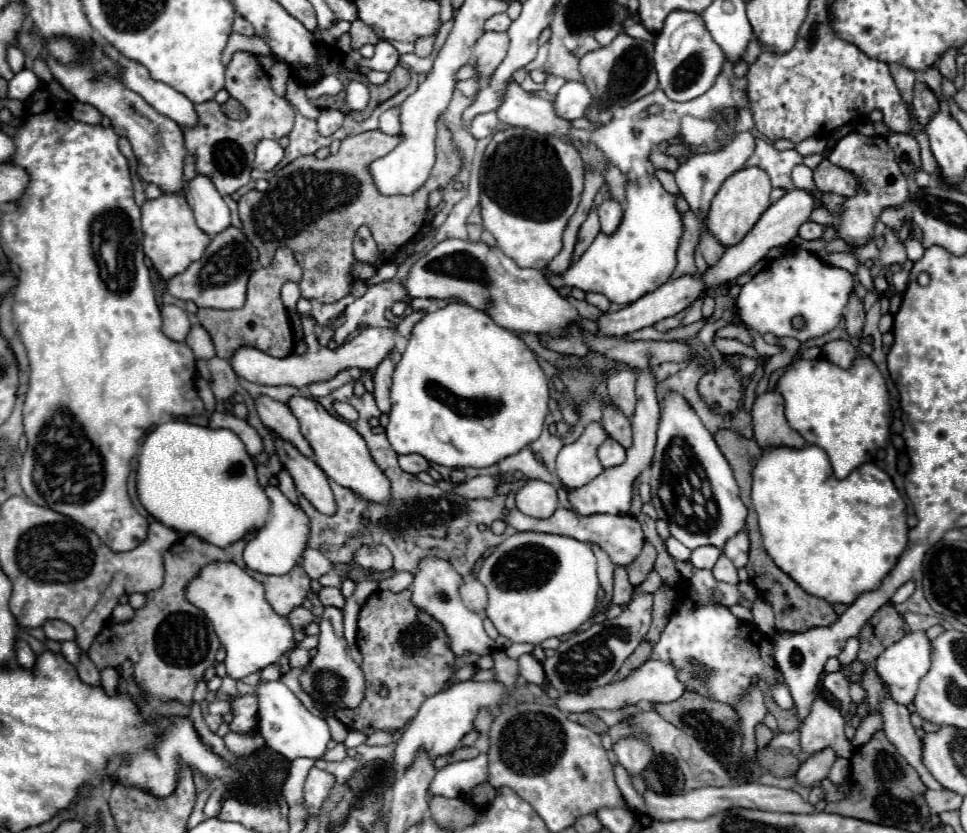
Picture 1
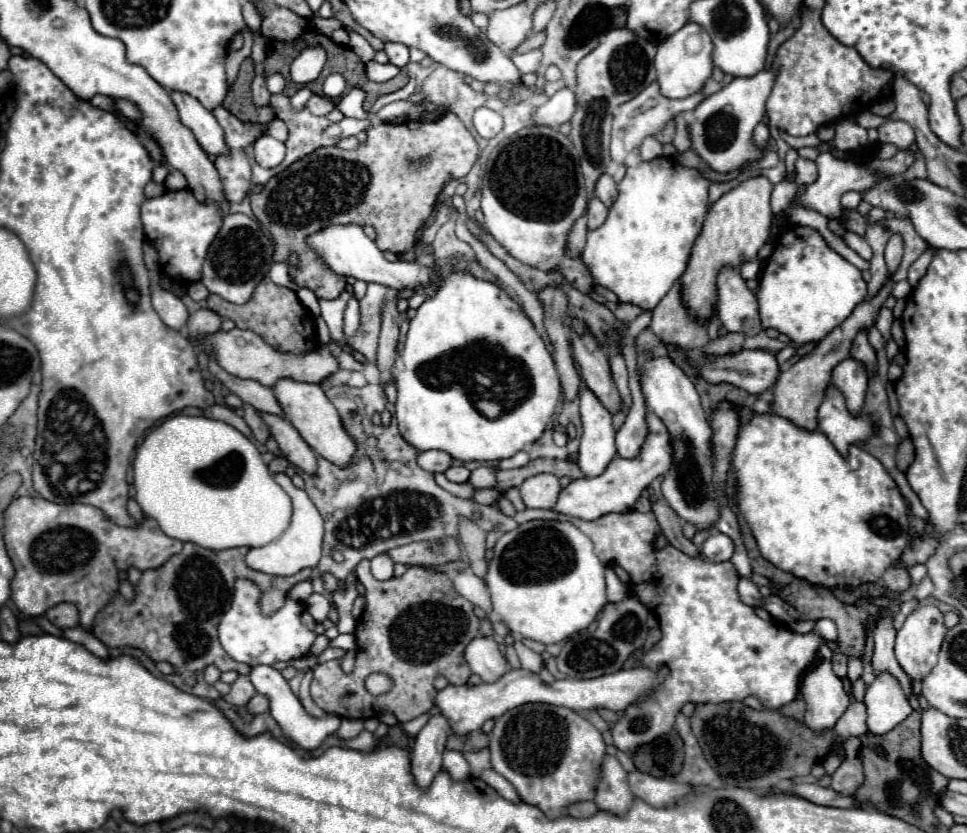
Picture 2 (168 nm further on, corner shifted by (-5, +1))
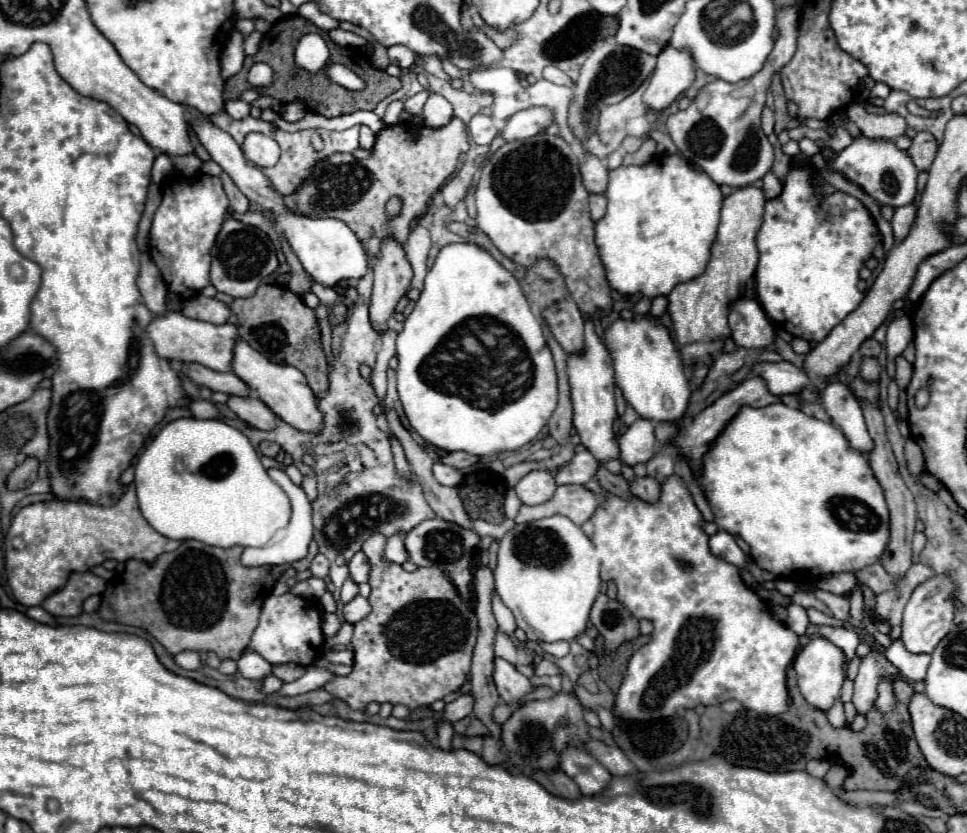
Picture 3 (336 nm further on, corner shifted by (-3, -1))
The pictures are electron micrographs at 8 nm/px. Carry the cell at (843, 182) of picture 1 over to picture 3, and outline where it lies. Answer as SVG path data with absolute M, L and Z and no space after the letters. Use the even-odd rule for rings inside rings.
M919 132L915 138L913 138L913 144L907 152L911 156L911 160L915 162L917 170L929 170L935 154L937 154L937 142L931 134L927 132Z

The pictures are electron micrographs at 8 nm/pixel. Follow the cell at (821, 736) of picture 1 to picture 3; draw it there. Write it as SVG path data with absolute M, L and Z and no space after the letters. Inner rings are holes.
M815 638L811 640L795 658L793 668L797 672L797 686L803 694L803 698L817 710L821 712L829 712L829 708L835 704L835 700L841 696L841 686L845 680L845 672L843 672L843 662L845 662L845 654L841 648L833 646L829 640L825 638Z

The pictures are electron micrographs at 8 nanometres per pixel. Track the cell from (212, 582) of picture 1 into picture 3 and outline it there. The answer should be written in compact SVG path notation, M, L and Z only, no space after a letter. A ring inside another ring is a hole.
M287 592L283 596L269 596L263 602L259 626L255 628L255 632L249 640L249 646L243 652L255 650L257 654L261 654L273 666L285 664L285 662L309 666L315 660L315 656L319 654L323 642L325 642L325 636L321 632L319 608L309 600Z

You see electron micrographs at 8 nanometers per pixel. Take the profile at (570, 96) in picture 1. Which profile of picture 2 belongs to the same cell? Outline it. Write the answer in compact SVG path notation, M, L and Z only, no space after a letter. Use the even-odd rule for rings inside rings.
M561 88L559 92L555 92L543 106L535 108L531 114L531 120L537 126L549 126L549 128L557 128L563 122L569 122L573 116L573 108L575 108L575 96L571 88Z

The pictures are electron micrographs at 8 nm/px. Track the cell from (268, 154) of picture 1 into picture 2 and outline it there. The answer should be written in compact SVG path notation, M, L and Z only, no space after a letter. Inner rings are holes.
M263 134L255 140L253 144L255 148L255 160L259 162L259 166L263 168L273 168L279 166L285 158L285 144L271 138L269 134Z

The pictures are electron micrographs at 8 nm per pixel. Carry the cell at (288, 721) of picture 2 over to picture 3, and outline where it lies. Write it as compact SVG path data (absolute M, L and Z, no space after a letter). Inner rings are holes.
M247 652L247 654L243 654L243 656L239 658L237 666L239 666L239 672L241 672L245 678L253 680L253 682L263 680L263 678L267 678L267 676L271 674L271 664L269 664L265 658L261 658L257 652Z

